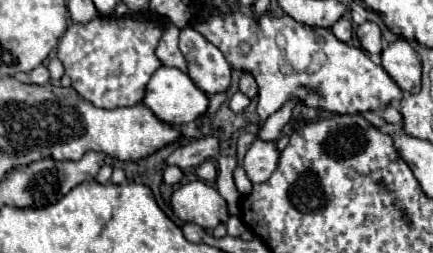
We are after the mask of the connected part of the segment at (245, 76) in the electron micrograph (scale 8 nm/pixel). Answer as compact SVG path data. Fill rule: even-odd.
M241 72L241 76L239 76L239 90L245 96L249 96L249 98L257 96L257 82L253 80L253 76L249 72Z

